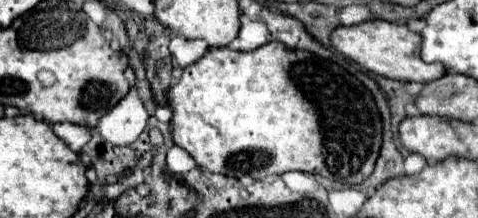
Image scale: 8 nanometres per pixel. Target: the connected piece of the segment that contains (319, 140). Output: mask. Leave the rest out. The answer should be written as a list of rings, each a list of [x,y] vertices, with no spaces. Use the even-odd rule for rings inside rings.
[[[275,41],[265,43],[255,51],[233,51],[229,47],[223,47],[223,49],[211,47],[205,57],[201,57],[197,63],[185,67],[179,83],[173,85],[169,91],[169,105],[173,107],[171,125],[173,125],[175,145],[187,149],[201,169],[207,169],[211,173],[221,173],[227,177],[235,177],[235,179],[241,179],[243,175],[249,175],[253,179],[263,179],[267,175],[281,175],[287,171],[303,171],[303,173],[317,173],[321,177],[341,181],[345,185],[361,185],[373,173],[375,161],[379,157],[381,143],[383,143],[383,123],[381,123],[379,109],[375,105],[371,91],[365,89],[357,77],[353,77],[349,71],[345,71],[341,65],[337,65],[333,61],[321,59],[321,57],[307,53],[307,51],[287,49],[287,47],[283,47],[283,43],[275,43]]]

